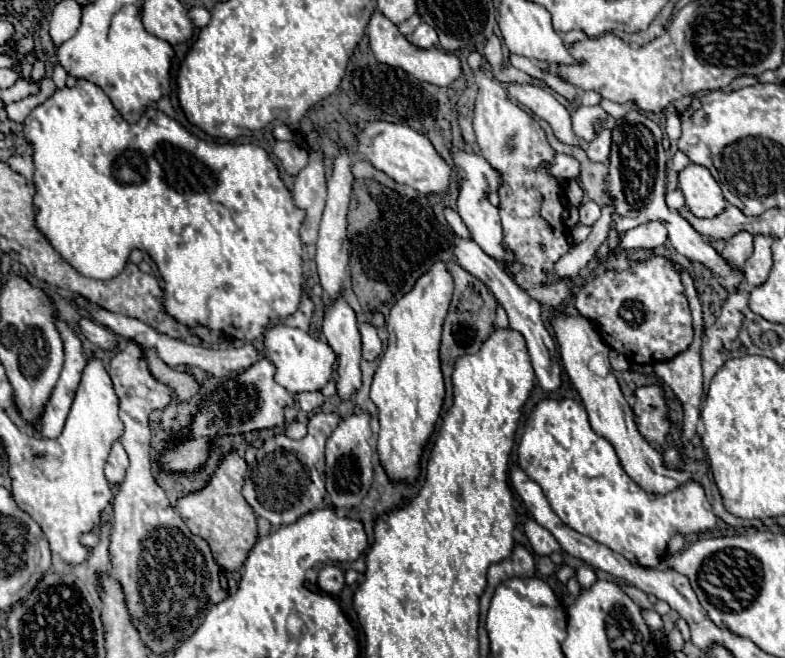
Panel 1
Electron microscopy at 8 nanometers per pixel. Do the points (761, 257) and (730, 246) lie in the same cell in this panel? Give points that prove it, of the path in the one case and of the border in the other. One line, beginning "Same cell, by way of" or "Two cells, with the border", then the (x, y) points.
Two cells, with the border (741, 271), (742, 268), (745, 266), (747, 259), (751, 256), (751, 253), (753, 252), (754, 236)

